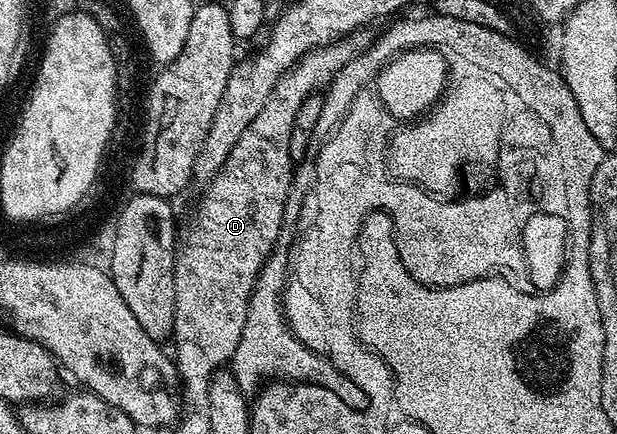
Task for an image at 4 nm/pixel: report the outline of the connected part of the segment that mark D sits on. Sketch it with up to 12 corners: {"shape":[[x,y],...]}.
{"shape":[[371,45],[282,76],[179,236],[174,362],[204,411],[281,239],[306,97]]}

